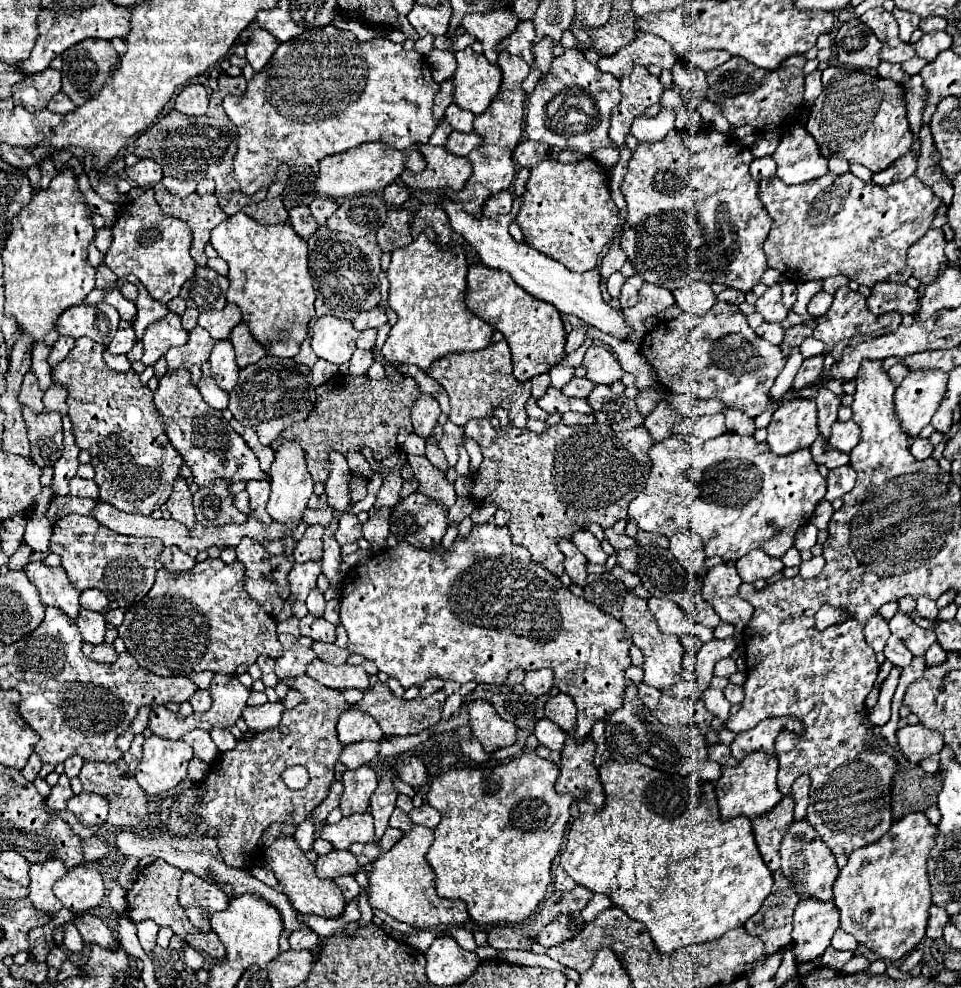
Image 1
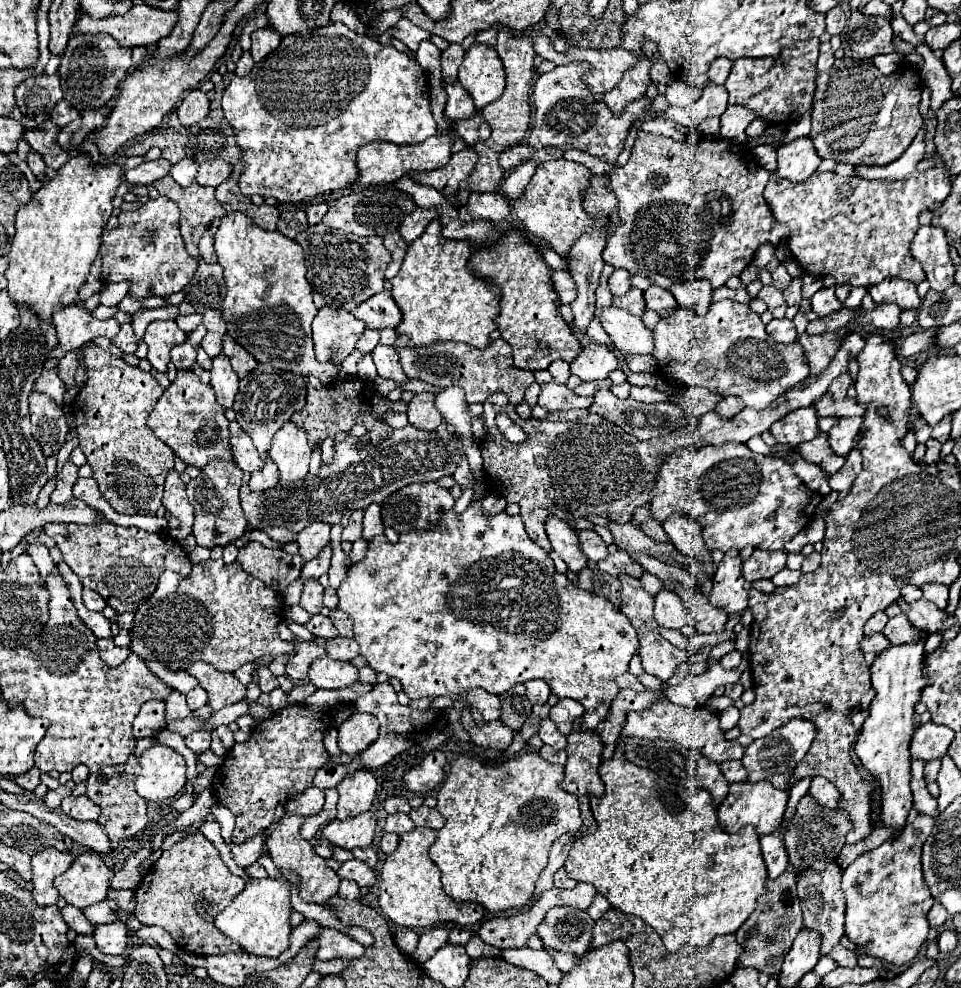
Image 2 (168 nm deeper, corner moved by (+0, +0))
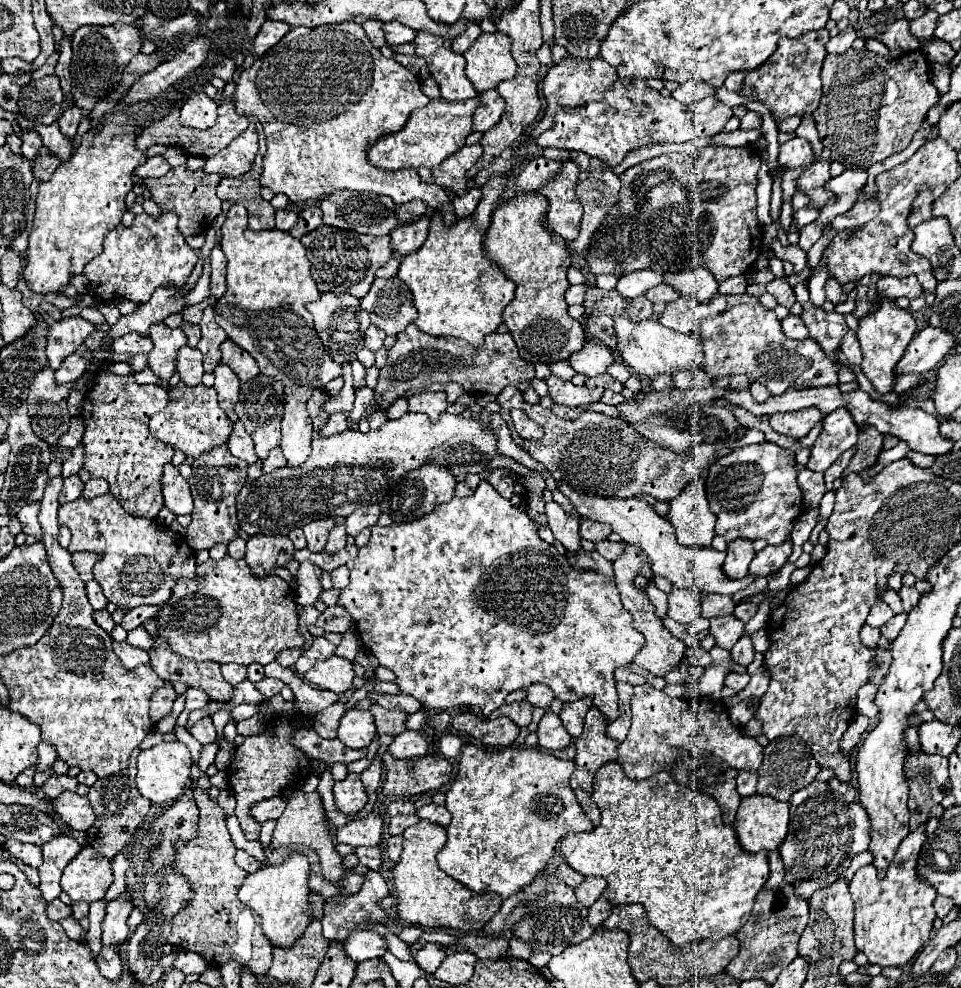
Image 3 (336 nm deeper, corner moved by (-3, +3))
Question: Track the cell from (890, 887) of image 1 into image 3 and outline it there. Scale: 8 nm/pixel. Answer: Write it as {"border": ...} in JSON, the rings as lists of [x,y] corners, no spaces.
{"border":[[[920,826],[920,830],[910,832],[908,838],[904,838],[904,842],[896,850],[896,856],[884,880],[876,876],[874,866],[864,866],[854,874],[850,882],[850,894],[856,908],[856,948],[868,956],[870,964],[902,968],[914,960],[914,956],[926,946],[930,938],[932,922],[936,918],[932,906],[936,892],[930,886],[926,886],[924,880],[920,880],[916,874],[916,860],[926,840],[924,830],[926,826]]]}

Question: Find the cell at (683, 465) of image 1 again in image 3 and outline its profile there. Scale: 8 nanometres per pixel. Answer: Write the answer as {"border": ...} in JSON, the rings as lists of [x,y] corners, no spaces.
{"border":[[[762,442],[752,444],[744,448],[736,448],[732,454],[720,458],[716,464],[708,468],[706,478],[706,490],[708,490],[708,502],[710,510],[716,514],[716,534],[722,536],[726,542],[732,542],[734,538],[748,538],[756,540],[762,538],[768,544],[782,544],[794,526],[794,520],[804,512],[802,506],[802,492],[796,482],[796,454],[788,448],[782,448],[774,442]]]}

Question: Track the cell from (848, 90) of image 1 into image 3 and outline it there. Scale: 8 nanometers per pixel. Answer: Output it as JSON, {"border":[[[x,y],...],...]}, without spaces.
{"border":[[[846,50],[844,54],[826,54],[822,68],[824,96],[818,110],[812,114],[824,148],[830,150],[830,158],[844,164],[846,168],[870,168],[876,162],[886,160],[894,152],[902,152],[910,142],[920,124],[926,118],[926,110],[938,102],[940,94],[928,76],[928,60],[920,50],[906,52],[892,60],[878,56],[870,50]]]}

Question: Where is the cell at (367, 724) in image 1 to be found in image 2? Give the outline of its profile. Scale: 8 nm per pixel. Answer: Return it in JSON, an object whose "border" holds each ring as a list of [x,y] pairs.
{"border":[[[353,713],[339,725],[339,749],[347,755],[359,755],[379,737],[379,721],[371,713]]]}

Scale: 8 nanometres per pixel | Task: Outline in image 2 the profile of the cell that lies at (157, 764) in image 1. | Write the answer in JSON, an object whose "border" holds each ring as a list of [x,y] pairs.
{"border":[[[155,743],[141,757],[141,775],[135,781],[137,793],[147,801],[173,799],[185,785],[185,761],[167,745]]]}

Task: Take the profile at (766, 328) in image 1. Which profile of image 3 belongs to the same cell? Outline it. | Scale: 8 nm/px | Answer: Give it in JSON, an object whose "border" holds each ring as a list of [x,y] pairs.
{"border":[[[792,314],[786,316],[782,320],[782,330],[784,330],[784,334],[788,338],[796,338],[796,340],[808,338],[808,330],[806,330],[806,326],[804,326],[804,322],[802,322],[800,316],[792,316]]]}

